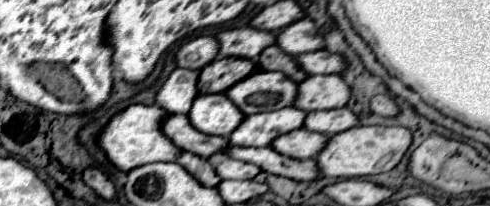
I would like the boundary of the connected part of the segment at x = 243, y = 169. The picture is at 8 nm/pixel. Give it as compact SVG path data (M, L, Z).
M221 157L215 171L221 179L253 179L257 173L261 173L261 169L257 165L237 161L231 157Z

